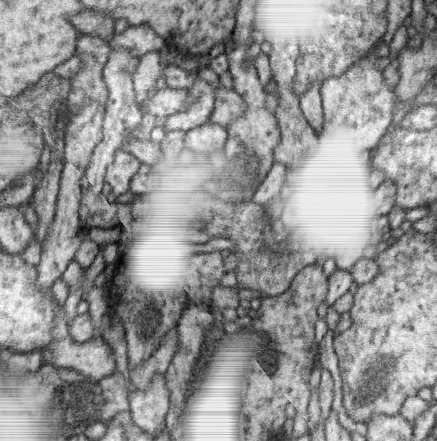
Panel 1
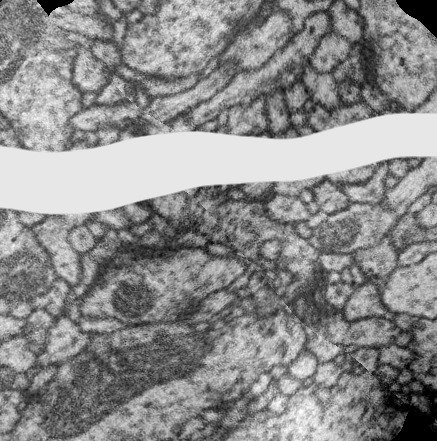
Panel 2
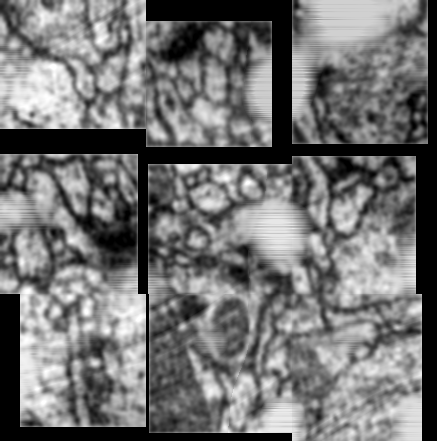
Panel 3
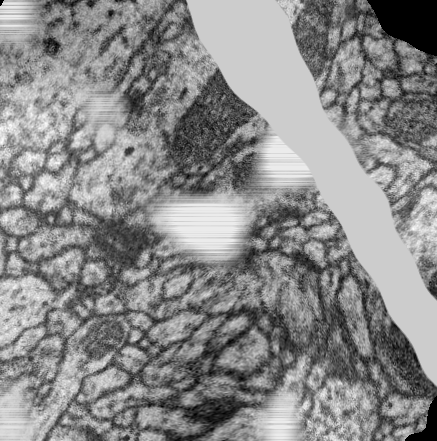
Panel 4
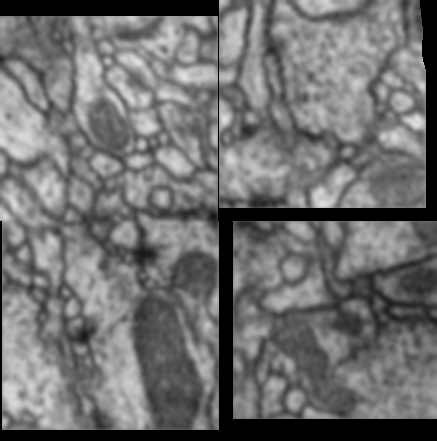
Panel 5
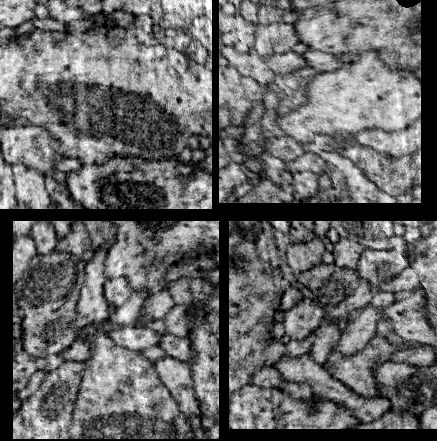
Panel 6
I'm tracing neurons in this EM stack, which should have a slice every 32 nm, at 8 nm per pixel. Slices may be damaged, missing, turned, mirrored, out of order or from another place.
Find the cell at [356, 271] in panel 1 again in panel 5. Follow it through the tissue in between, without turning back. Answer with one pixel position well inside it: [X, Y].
[21, 275]

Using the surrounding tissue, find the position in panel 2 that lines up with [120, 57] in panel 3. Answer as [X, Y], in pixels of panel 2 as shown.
[409, 218]

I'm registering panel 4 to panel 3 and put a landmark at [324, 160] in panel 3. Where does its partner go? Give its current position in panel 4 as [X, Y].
[327, 358]

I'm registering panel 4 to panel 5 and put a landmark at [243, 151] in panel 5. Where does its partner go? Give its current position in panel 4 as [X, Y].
[282, 311]

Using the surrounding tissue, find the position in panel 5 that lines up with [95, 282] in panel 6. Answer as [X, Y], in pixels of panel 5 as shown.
[292, 296]

